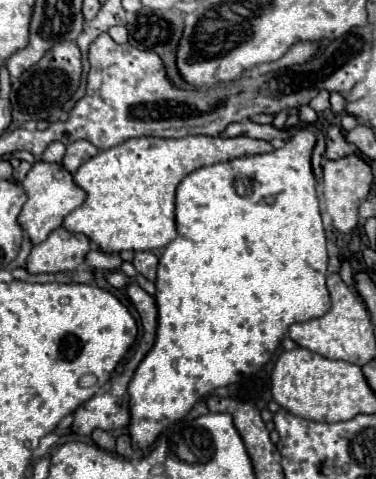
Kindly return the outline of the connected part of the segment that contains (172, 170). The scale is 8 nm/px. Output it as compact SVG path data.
M192 135L192 137L182 137L182 139L160 139L160 137L138 137L138 139L128 139L112 149L100 151L96 157L88 159L80 169L74 173L76 185L80 185L88 197L82 207L74 209L66 219L64 227L72 233L84 233L90 237L94 243L100 245L102 251L114 251L120 253L124 249L130 251L150 251L150 249L160 249L166 247L176 235L176 211L174 211L174 201L176 201L176 187L178 183L192 171L214 165L220 161L230 161L246 155L258 155L258 153L270 153L274 147L268 141L262 139L252 139L252 137L208 137L208 135Z

